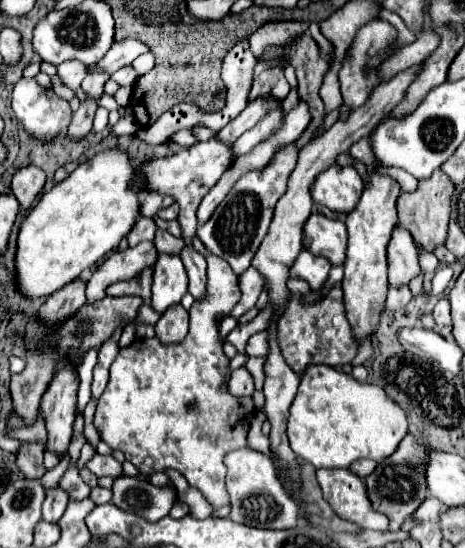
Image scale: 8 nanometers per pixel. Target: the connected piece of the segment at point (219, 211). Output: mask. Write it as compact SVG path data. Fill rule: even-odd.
M288 144L274 156L274 160L268 164L266 170L242 176L234 184L230 194L222 200L222 204L214 210L210 220L198 226L196 230L198 238L208 248L208 252L212 252L214 256L222 256L222 260L226 260L238 276L250 266L260 242L268 232L274 206L286 192L286 180L296 166L296 158L298 158L296 146Z

